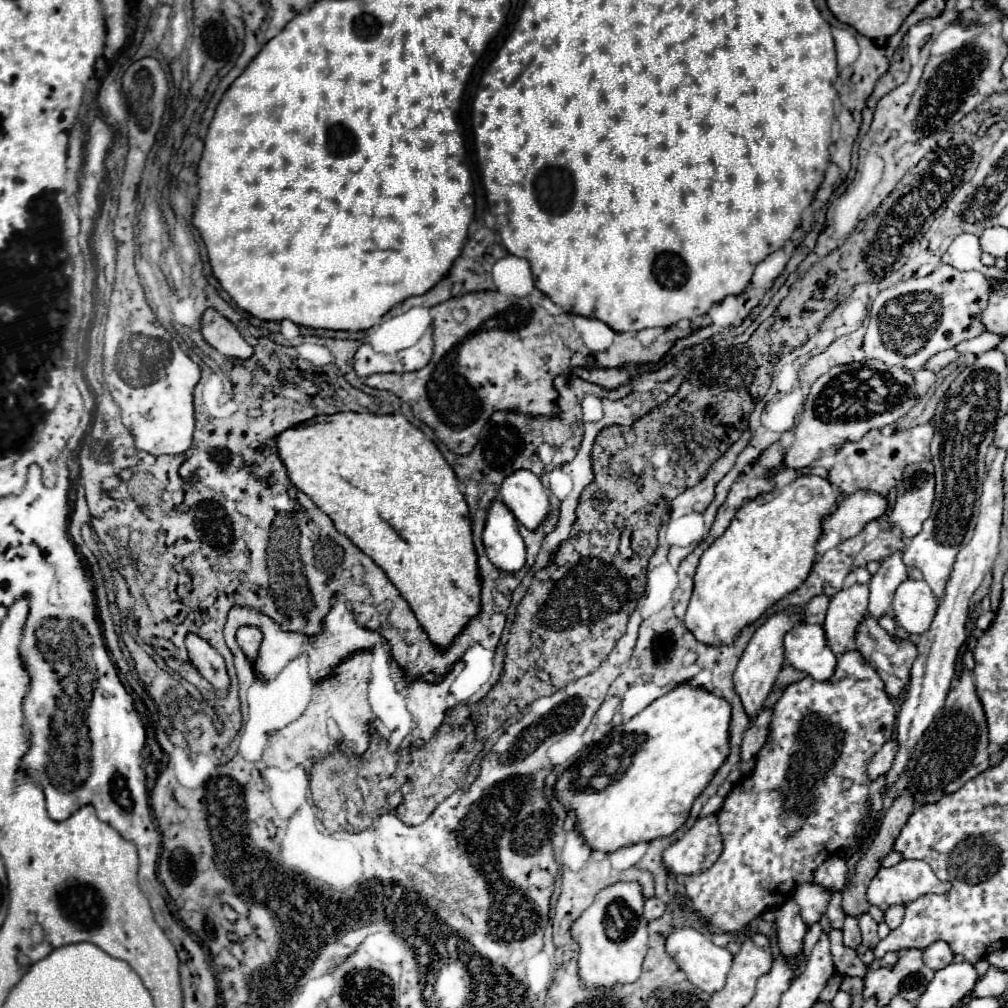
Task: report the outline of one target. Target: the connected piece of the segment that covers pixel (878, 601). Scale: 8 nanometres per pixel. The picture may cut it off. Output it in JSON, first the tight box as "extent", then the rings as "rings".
{"extent":[868,551,908,619],"rings":[[[894,551],[890,557],[886,557],[882,561],[880,569],[876,571],[876,575],[872,577],[872,581],[868,583],[870,585],[868,613],[874,619],[878,619],[880,615],[890,611],[898,585],[908,579],[908,569],[902,561],[902,555],[904,555],[904,551]]]}

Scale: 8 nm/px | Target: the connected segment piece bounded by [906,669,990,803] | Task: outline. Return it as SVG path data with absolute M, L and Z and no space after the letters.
M964 669L954 691L948 693L942 713L930 723L926 733L916 743L906 767L908 789L916 801L934 803L946 793L958 791L966 781L988 769L988 725L982 703L976 695L974 675Z

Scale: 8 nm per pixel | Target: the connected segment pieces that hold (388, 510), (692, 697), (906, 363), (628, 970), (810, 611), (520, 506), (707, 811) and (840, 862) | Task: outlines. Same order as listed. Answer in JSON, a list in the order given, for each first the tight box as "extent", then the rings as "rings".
[{"extent":[278,413,482,651],"rings":[[[338,413],[334,417],[314,417],[308,423],[302,423],[294,429],[288,429],[286,433],[282,433],[282,437],[278,437],[278,453],[280,459],[284,461],[290,481],[304,491],[318,509],[322,509],[336,525],[336,529],[340,533],[344,533],[346,537],[350,537],[350,541],[354,541],[354,545],[358,545],[366,555],[370,555],[374,559],[374,563],[378,567],[384,569],[384,573],[388,575],[388,579],[394,583],[394,587],[402,593],[402,597],[408,601],[410,609],[414,611],[418,623],[422,625],[422,629],[426,631],[428,639],[440,649],[446,651],[452,647],[452,643],[456,641],[456,637],[462,633],[462,629],[480,615],[480,603],[482,603],[482,579],[480,579],[480,569],[478,569],[478,555],[476,555],[476,547],[472,541],[472,525],[470,525],[470,511],[466,505],[466,499],[460,491],[460,483],[452,471],[452,467],[446,463],[446,459],[442,457],[442,453],[438,451],[438,447],[434,445],[432,439],[428,439],[420,429],[416,429],[410,421],[406,421],[402,415],[362,415],[362,413]]]},{"extent":[556,683,732,851],"rings":[[[682,683],[622,725],[626,733],[640,737],[640,745],[620,779],[602,791],[582,789],[576,785],[579,768],[573,766],[560,775],[556,798],[576,813],[584,841],[596,851],[616,851],[624,845],[672,835],[686,823],[692,803],[728,759],[730,719],[732,707],[724,697]]]},{"extent":[862,265,990,373],"rings":[[[938,265],[926,277],[908,277],[894,287],[880,291],[874,299],[862,345],[866,357],[880,359],[886,365],[902,365],[914,373],[936,353],[986,331],[982,313],[988,305],[988,297],[990,281],[978,271],[966,273],[956,271],[952,265]]]},{"extent":[572,883,648,987],"rings":[[[614,883],[602,889],[594,903],[574,921],[572,935],[580,943],[580,977],[586,987],[612,987],[640,977],[648,953],[648,921],[644,919],[640,883]]]},{"extent":[804,597,830,623],"rings":[[[814,597],[806,607],[804,607],[804,611],[806,611],[806,623],[824,623],[824,619],[826,619],[826,611],[828,611],[828,603],[830,603],[830,599],[828,597]]]},{"extent":[500,469,550,531],"rings":[[[524,469],[502,481],[500,499],[528,531],[536,531],[550,515],[548,491],[534,473]]]},{"extent":[700,794,724,817],"rings":[[[717,794],[711,797],[706,805],[702,808],[700,817],[716,815],[723,805],[724,799]]]},{"extent":[814,857,848,891],"rings":[[[830,857],[826,859],[816,871],[814,871],[815,883],[830,891],[842,891],[846,885],[848,877],[848,867],[846,861],[840,857]]]}]

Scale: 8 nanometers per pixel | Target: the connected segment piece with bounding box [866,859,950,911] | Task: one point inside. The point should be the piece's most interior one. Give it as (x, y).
(901, 884)

